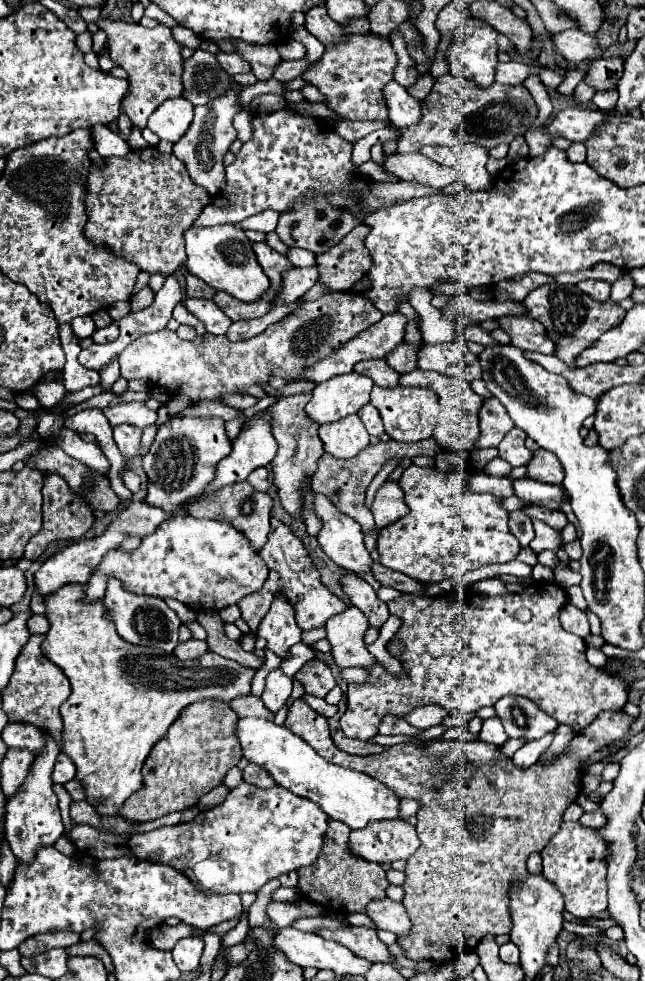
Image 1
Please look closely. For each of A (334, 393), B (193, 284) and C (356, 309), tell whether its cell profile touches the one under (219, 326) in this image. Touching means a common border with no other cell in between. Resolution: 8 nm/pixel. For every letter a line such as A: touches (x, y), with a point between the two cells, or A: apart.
A: apart
B: touches (199, 298)
C: touches (215, 335)

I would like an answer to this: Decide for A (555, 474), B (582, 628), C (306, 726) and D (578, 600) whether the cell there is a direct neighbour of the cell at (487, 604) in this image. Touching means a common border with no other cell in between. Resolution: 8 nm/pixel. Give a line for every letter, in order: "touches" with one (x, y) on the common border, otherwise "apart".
A: apart
B: touches (563, 626)
C: touches (595, 719)
D: touches (566, 595)

